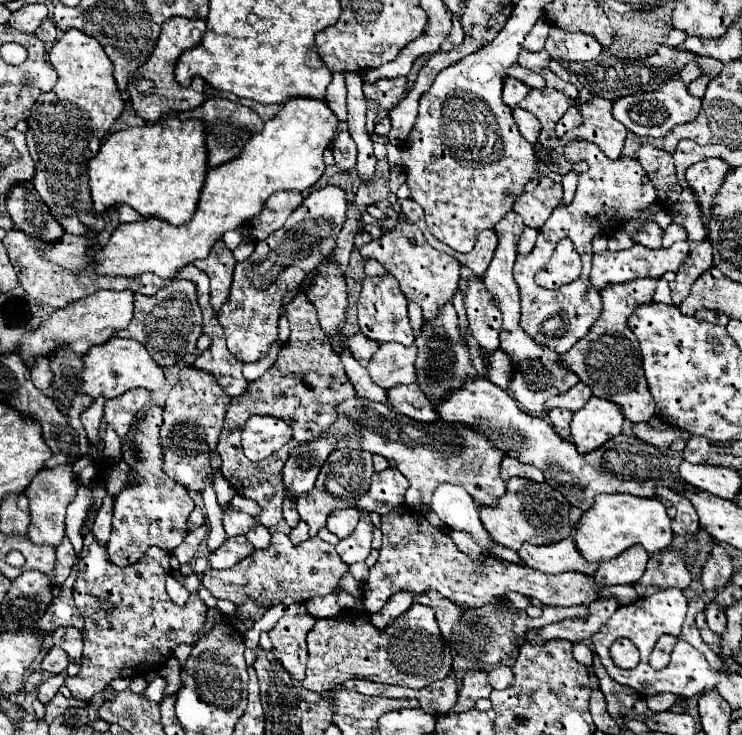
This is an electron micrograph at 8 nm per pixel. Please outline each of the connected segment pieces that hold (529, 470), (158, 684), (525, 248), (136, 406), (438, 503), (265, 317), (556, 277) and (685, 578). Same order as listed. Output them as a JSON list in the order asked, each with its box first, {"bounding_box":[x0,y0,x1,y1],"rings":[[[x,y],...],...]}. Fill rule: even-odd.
[{"bounding_box":[502,458,542,482],"rings":[[[502,458],[502,480],[510,480],[512,476],[520,476],[520,478],[528,478],[528,480],[534,480],[534,482],[542,482],[542,472],[534,466],[526,466],[514,458]]]},{"bounding_box":[142,674,166,704],"rings":[[[156,674],[156,678],[148,684],[148,688],[142,692],[142,696],[148,696],[150,700],[154,700],[154,702],[160,704],[164,700],[164,688],[166,688],[164,678],[160,674]]]},{"bounding_box":[518,228,536,254],"rings":[[[524,228],[524,232],[520,234],[520,240],[518,240],[518,252],[528,254],[530,248],[534,248],[534,242],[536,242],[536,230]]]},{"bounding_box":[104,388,150,442],"rings":[[[134,388],[126,394],[122,394],[120,398],[108,400],[104,404],[104,422],[110,424],[122,442],[126,442],[126,434],[132,426],[132,416],[136,416],[136,412],[146,406],[150,400],[150,392],[146,392],[144,388]]]},{"bounding_box":[432,484,494,556],"rings":[[[440,484],[432,498],[432,510],[450,530],[468,532],[482,548],[482,554],[494,556],[494,540],[480,522],[478,506],[474,504],[472,496],[464,492],[462,486]]]},{"bounding_box":[218,184,346,362],"rings":[[[328,184],[310,192],[280,230],[270,234],[266,240],[256,242],[254,252],[244,262],[236,264],[230,300],[222,304],[218,320],[226,334],[228,350],[238,360],[256,362],[270,344],[278,340],[278,318],[284,294],[298,288],[324,256],[334,252],[338,232],[346,222],[346,204],[346,190],[338,186]]]},{"bounding_box":[534,240,582,290],"rings":[[[562,240],[558,242],[558,248],[554,250],[546,268],[542,268],[534,280],[542,288],[558,290],[564,284],[574,282],[580,270],[582,270],[582,262],[578,252],[574,250],[574,244],[570,240]]]},{"bounding_box":[634,550,692,596],"rings":[[[664,550],[654,554],[648,560],[648,568],[644,576],[634,584],[638,596],[650,596],[654,590],[664,590],[664,588],[688,588],[692,582],[690,572],[686,568],[686,562],[680,552],[676,550]]]}]

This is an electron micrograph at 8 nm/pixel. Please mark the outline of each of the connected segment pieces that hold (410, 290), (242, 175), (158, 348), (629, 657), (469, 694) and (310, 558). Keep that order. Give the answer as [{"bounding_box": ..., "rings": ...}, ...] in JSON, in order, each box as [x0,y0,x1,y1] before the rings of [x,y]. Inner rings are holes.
[{"bounding_box":[360,222,460,320],"rings":[[[398,222],[396,228],[392,228],[388,234],[384,234],[380,240],[372,240],[370,244],[364,244],[360,248],[362,258],[374,258],[378,260],[386,272],[396,276],[400,290],[404,296],[416,304],[422,306],[424,318],[432,320],[438,314],[438,306],[452,300],[452,296],[458,290],[460,282],[460,264],[456,258],[434,250],[420,228],[416,224],[402,224]]]},{"bounding_box":[34,98,338,280],"rings":[[[292,98],[264,124],[262,132],[248,140],[236,160],[208,170],[198,208],[190,222],[178,228],[156,218],[122,224],[94,256],[90,256],[90,244],[94,244],[90,236],[64,234],[56,244],[46,244],[42,240],[34,240],[34,244],[48,260],[68,270],[80,272],[92,264],[100,275],[136,278],[144,272],[152,272],[162,280],[172,280],[186,264],[192,264],[196,258],[206,258],[214,242],[222,238],[226,230],[242,228],[244,222],[264,208],[264,202],[276,190],[308,190],[324,174],[322,152],[332,142],[336,126],[338,118],[330,112],[326,100]]]},{"bounding_box":[114,278,202,368],"rings":[[[174,278],[156,294],[134,294],[134,316],[122,332],[114,332],[118,338],[134,338],[146,346],[158,366],[170,368],[178,360],[190,356],[196,350],[196,342],[202,334],[202,312],[198,306],[198,292],[190,280]]]},{"bounding_box":[610,638,640,668],"rings":[[[620,638],[612,644],[610,656],[612,656],[614,664],[620,668],[634,668],[640,662],[640,654],[638,654],[636,646],[626,638]]]},{"bounding_box":[448,670,492,714],"rings":[[[470,670],[462,676],[460,688],[458,688],[458,704],[448,714],[456,712],[468,712],[474,708],[474,702],[480,698],[488,698],[492,692],[492,686],[486,680],[486,672],[482,670]]]},{"bounding_box":[202,532,348,608],"rings":[[[274,532],[270,540],[270,548],[254,550],[248,558],[228,570],[206,570],[202,576],[202,584],[216,596],[238,604],[242,596],[250,596],[258,600],[258,604],[272,608],[278,604],[294,604],[306,602],[312,596],[330,594],[338,580],[344,576],[348,566],[342,562],[334,546],[322,542],[320,538],[310,538],[304,544],[292,544],[290,538],[282,532]]]}]

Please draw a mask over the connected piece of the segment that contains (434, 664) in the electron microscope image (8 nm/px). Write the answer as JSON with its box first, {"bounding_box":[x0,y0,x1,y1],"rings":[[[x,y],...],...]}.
{"bounding_box":[302,604,452,692],"rings":[[[412,604],[384,630],[374,628],[364,610],[342,610],[332,618],[320,618],[307,636],[307,646],[310,658],[302,686],[312,692],[332,690],[350,678],[368,678],[418,690],[446,678],[452,670],[452,654],[442,638],[434,610],[422,604]]]}

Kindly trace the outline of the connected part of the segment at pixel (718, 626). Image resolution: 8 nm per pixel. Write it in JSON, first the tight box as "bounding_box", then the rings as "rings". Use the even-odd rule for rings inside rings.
{"bounding_box":[704,602,726,634],"rings":[[[710,602],[708,608],[704,610],[704,614],[706,614],[706,622],[708,622],[708,626],[710,626],[712,632],[722,634],[726,630],[726,616],[724,616],[724,610],[718,608],[718,604]]]}

